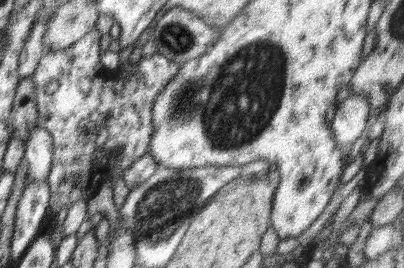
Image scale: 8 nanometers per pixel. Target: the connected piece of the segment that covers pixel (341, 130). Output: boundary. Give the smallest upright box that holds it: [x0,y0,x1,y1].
[330,93,370,150]

